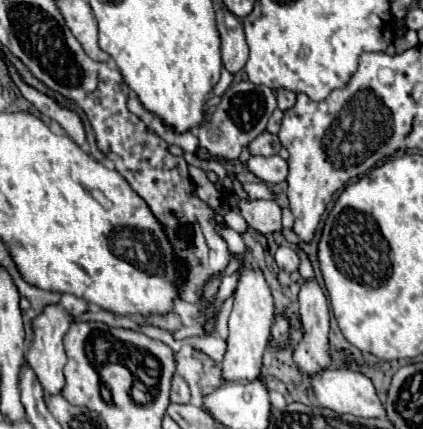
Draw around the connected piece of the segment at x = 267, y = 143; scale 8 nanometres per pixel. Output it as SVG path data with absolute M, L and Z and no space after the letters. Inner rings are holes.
M264 131L252 143L248 143L248 151L250 151L250 155L262 155L262 157L276 155L280 151L280 139L276 135Z

